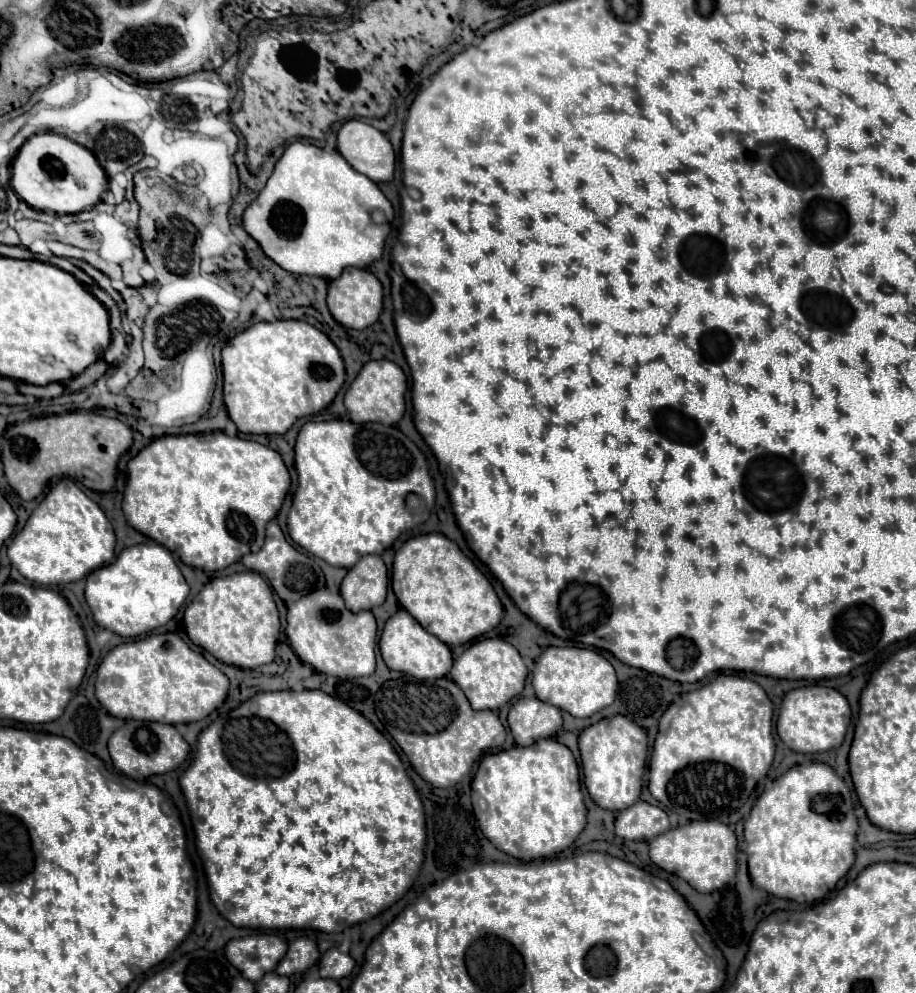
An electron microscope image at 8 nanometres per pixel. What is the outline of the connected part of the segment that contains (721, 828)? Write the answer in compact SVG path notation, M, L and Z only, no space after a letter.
M692 821L650 841L650 859L660 869L682 877L698 893L722 889L736 873L736 835L720 821Z

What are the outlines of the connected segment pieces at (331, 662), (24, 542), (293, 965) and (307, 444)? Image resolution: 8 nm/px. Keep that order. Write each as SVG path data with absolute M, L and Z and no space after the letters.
M320 589L318 593L308 593L298 601L288 605L286 615L286 635L288 643L300 661L314 667L318 673L356 679L374 673L374 649L376 649L376 619L370 611L350 613L340 597L340 593L330 593Z
M62 479L50 489L44 501L32 511L24 529L10 541L8 559L28 581L42 583L42 585L58 585L58 583L78 581L86 577L90 571L108 565L114 559L114 545L116 545L114 529L110 527L110 521L106 519L104 511L90 497L84 495L84 491L76 485L74 479Z
M300 937L288 945L288 951L286 951L284 959L278 963L276 973L278 975L304 973L318 961L318 957L320 957L320 953L318 953L316 943L308 937Z
M332 419L332 421L310 421L306 423L300 433L298 433L298 439L296 439L296 473L298 473L298 489L294 493L294 501L292 501L292 507L290 507L290 513L288 513L288 533L290 533L290 539L300 545L304 551L312 553L314 557L320 557L324 559L328 565L334 565L334 567L344 567L344 569L350 569L352 565L356 565L356 561L362 557L362 555L380 555L384 549L392 547L392 543L408 529L412 529L414 525L418 523L424 523L428 519L428 513L434 505L434 483L430 479L430 473L428 473L428 465L426 465L426 459L424 455L420 453L420 449L412 443L412 439L408 439L398 427L386 427L382 423L352 423L352 421L342 421L342 419Z

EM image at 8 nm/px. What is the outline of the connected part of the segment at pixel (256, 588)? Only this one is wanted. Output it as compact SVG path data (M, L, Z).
M244 571L206 583L186 607L184 627L190 641L212 653L218 661L240 669L256 669L274 661L280 617L270 585L258 573Z

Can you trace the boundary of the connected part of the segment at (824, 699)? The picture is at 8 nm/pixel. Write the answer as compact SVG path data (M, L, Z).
M810 685L786 693L778 713L776 731L778 737L796 753L822 753L842 745L848 723L850 723L848 699L836 689Z

